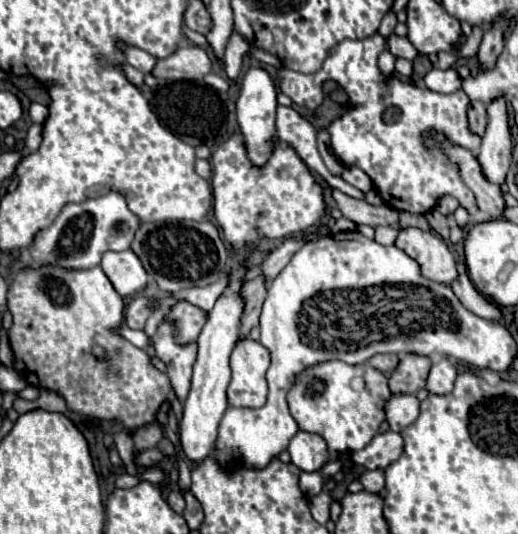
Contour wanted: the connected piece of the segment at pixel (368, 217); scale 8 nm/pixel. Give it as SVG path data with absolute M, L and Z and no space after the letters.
M332 189L332 197L334 197L338 209L342 211L342 217L354 221L356 225L372 225L372 227L376 227L376 225L396 227L398 225L398 211L388 207L388 205L374 207L366 201L352 199L338 189Z

